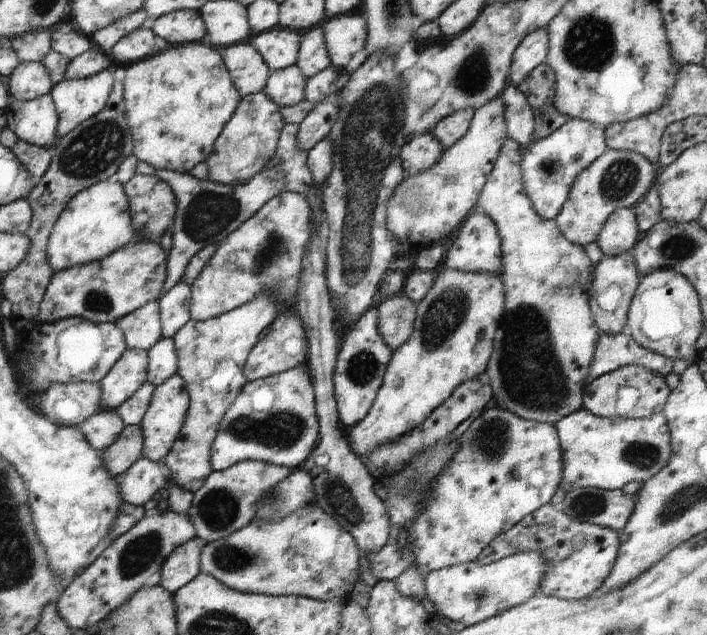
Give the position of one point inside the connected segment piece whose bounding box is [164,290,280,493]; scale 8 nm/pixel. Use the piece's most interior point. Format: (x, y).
(211, 355)

